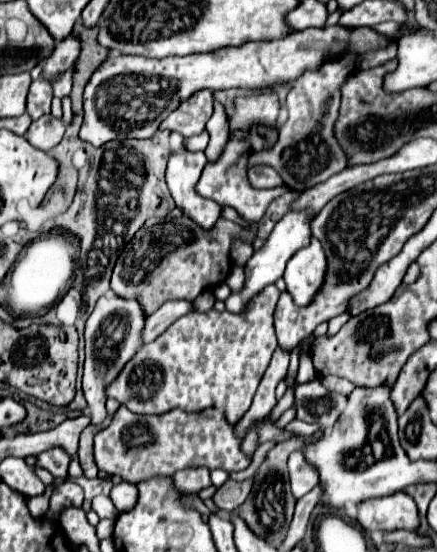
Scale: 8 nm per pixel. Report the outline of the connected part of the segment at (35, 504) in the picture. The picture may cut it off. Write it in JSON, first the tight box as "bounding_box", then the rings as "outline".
{"bounding_box":[28,477,66,517],"outline":[[[64,477],[64,479],[54,479],[54,483],[52,483],[52,485],[48,485],[48,487],[46,487],[46,491],[44,491],[42,495],[32,497],[32,499],[28,501],[28,509],[30,509],[30,513],[32,513],[34,517],[42,517],[42,515],[48,511],[50,495],[52,495],[52,493],[54,493],[54,489],[56,489],[56,487],[60,487],[62,483],[66,483],[66,477]]]}

